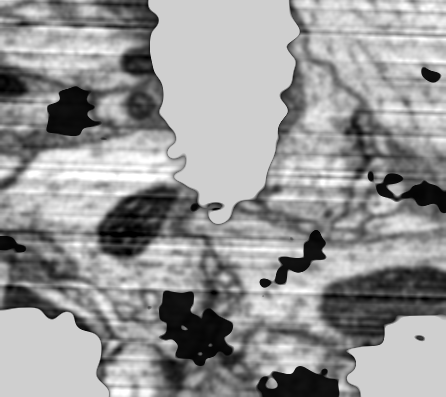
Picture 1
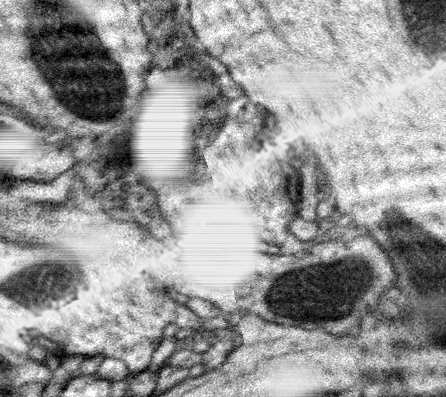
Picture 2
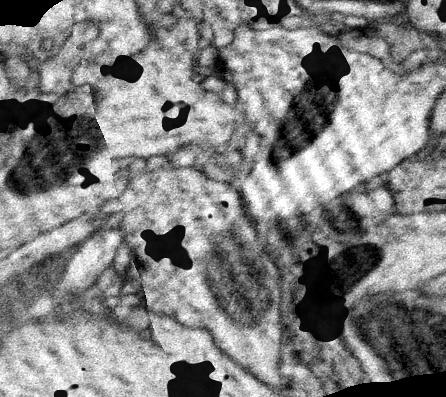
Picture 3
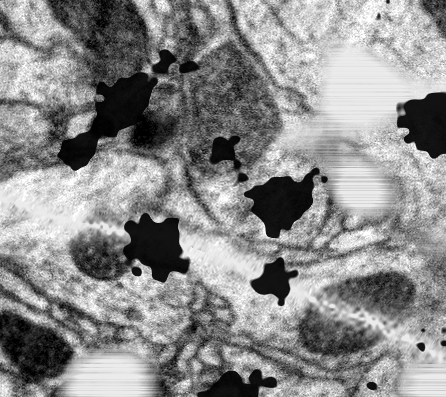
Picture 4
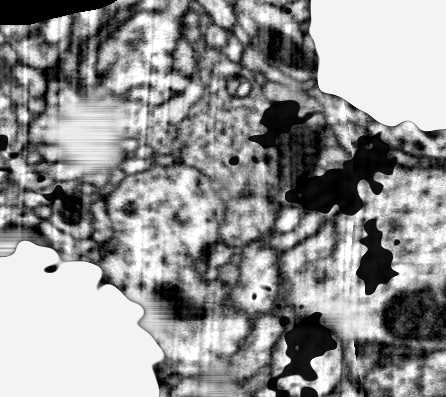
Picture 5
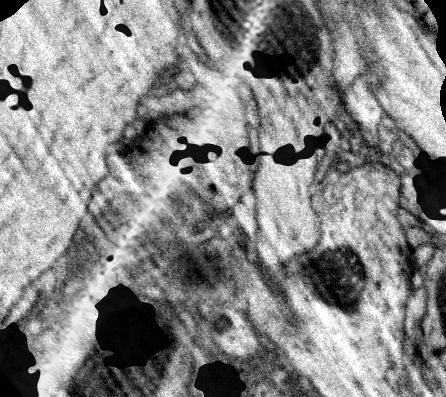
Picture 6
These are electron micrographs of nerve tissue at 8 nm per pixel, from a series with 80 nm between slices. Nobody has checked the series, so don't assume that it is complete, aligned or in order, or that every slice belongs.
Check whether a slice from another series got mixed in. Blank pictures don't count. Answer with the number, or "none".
5

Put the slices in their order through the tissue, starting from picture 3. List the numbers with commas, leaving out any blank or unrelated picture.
3, 1, 4, 6, 2

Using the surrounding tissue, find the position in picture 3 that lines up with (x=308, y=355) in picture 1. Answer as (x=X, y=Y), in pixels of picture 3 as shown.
(x=104, y=39)

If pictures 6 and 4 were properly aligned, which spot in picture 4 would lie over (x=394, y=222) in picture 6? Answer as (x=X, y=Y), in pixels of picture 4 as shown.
(x=125, y=326)

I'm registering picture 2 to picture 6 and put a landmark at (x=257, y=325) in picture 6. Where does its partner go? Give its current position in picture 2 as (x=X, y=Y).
(x=41, y=185)

